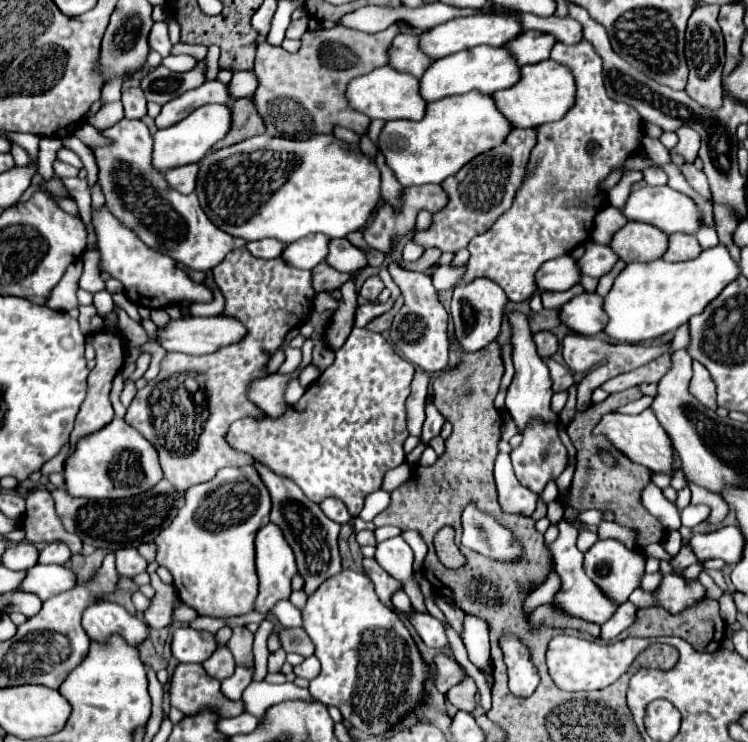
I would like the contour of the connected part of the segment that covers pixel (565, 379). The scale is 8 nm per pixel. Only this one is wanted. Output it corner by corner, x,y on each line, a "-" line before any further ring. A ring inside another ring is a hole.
544,357
544,363
546,363
548,369
550,369
550,379
552,379
552,389
554,389
554,391
564,391
564,389
572,387
574,379
572,379
570,369
566,369
564,365
556,363
552,357

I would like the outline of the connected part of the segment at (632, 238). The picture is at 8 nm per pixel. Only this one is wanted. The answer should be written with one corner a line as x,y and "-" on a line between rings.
628,221
622,229
618,229
618,233
608,243
608,247
624,263
632,263
632,261
648,263
664,255
668,247
668,235
664,235
660,229
648,223

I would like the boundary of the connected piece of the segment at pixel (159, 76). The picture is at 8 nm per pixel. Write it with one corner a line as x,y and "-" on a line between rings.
202,61
188,73
174,73
170,69
166,69
164,65
160,65
158,69
152,69
150,73
146,73
140,81
140,89
146,95
146,101
164,105
172,99
176,99
178,95
200,87
204,83
204,65

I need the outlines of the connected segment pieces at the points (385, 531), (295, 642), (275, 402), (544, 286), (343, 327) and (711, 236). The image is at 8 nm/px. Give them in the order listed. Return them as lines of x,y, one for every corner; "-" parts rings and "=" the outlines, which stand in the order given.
384,526
384,527
376,528
374,531
374,535
377,543
390,539
392,537
396,537
400,534
402,534
402,531
394,526
=
302,627
300,629
286,629
280,635
280,639
282,639
284,651
294,651
294,653
300,653
304,657
310,657
314,653
314,645
=
300,369
294,371
292,375
274,373
274,375
260,377
249,384
247,397
269,416
280,417
284,413
284,405
286,405
286,401
284,401
286,383
290,377
296,377
298,373
300,373
=
572,255
546,261
536,273
536,285
540,291
566,291
578,281
580,271
=
360,271
352,273
352,281
350,281
350,283
346,281
346,283
340,287
340,293
342,293
340,305
338,305
338,309
336,309
330,325
328,325
328,329
326,329
326,343
328,343
332,349
338,349
338,347
348,339
348,335
350,335
352,327
354,327
354,315
356,315
356,307
358,307
358,303
356,303
356,297
358,297
358,295
356,295
356,293
358,293
358,291
356,291
358,273
360,273
=
700,227
698,233
696,233
696,237
698,237
702,249
706,249
706,247
714,247
714,245
720,243
720,241
718,241
718,235
716,235
716,231
714,231
712,227

